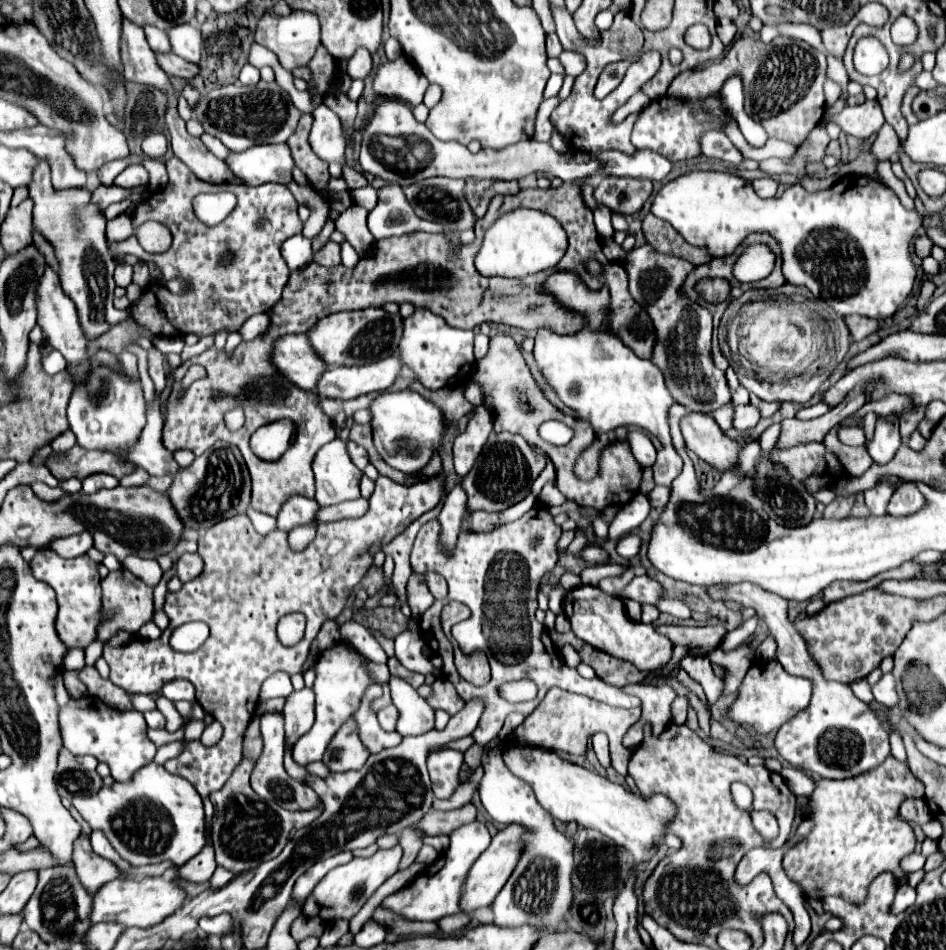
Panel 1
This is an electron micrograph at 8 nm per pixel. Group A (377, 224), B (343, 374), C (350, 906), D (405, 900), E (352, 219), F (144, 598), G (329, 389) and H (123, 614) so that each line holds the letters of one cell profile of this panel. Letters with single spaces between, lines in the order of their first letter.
A
B G
C
D
E
F H

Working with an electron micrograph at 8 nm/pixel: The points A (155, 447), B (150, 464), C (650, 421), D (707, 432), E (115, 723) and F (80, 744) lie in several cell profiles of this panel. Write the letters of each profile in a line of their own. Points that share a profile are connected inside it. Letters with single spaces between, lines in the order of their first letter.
A B
C
D
E F

